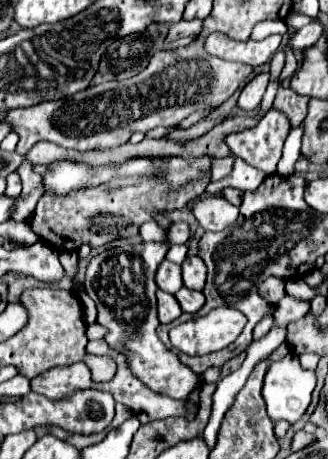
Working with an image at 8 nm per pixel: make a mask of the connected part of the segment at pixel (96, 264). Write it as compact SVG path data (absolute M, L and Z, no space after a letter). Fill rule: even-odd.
M140 242L118 248L108 248L90 258L86 266L84 288L96 302L96 322L108 330L104 336L106 344L126 356L132 376L142 380L152 392L170 396L174 400L188 400L190 394L204 384L204 378L192 372L178 360L156 336L156 282L154 274L158 264L164 260L170 244L166 242Z

